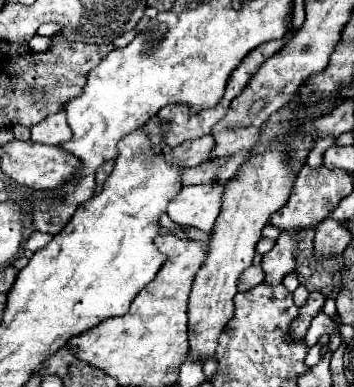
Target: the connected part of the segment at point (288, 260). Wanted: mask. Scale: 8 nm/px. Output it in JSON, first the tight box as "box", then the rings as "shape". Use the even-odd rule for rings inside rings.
{"box":[263,229,299,283],"shape":[[[299,229],[283,231],[275,243],[275,247],[263,255],[263,271],[267,283],[281,283],[283,277],[295,271],[295,251],[299,243]]]}

